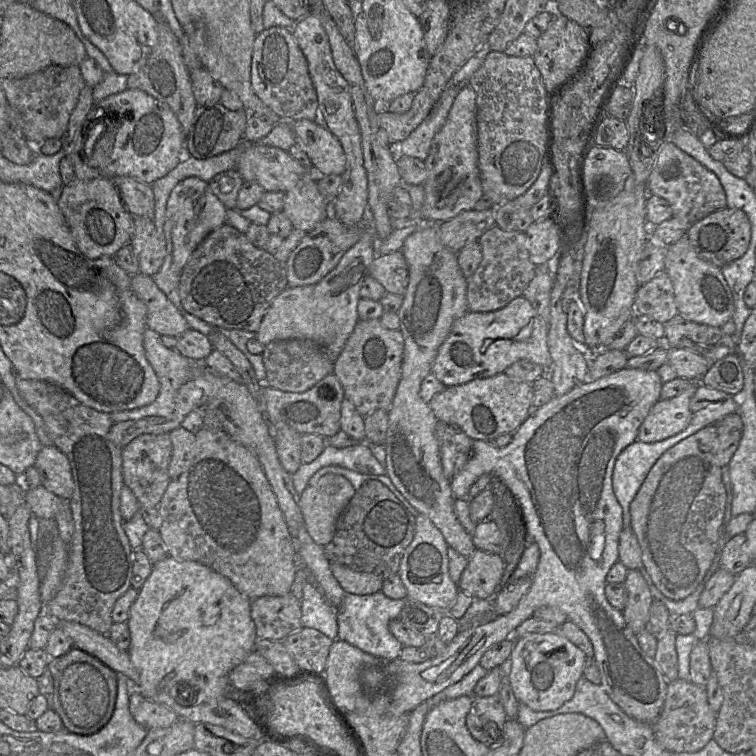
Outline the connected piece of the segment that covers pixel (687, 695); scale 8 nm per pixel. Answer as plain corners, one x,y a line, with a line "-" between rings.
677,679
667,684
663,709
651,724
657,743
674,753
694,753
703,749
713,738
717,714
709,706
706,687

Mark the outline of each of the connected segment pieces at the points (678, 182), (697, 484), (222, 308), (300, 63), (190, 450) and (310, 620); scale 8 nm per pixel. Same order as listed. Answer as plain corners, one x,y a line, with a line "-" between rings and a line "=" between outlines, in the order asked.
659,138
653,150
653,170
647,190
649,194
666,199
672,207
673,216
686,219
690,224
727,207
726,193
717,175
673,142
663,143
663,138
=
716,425
681,440
656,461
630,504
630,527
638,539
643,566
657,589
674,601
683,600
696,590
718,552
727,495
716,458
717,447
=
224,223
194,249
181,271
178,289
190,314
214,326
256,333
272,301
286,287
285,262
254,246
245,232
=
273,26
256,34
252,52
251,84
260,100
280,117
307,119
325,126
318,109
317,93
306,57
295,36
287,28
=
180,426
168,434
172,443
168,473
171,480
174,480
190,467
195,457
196,438
194,433
=
307,581
302,590
301,624
314,628
331,640
338,638
338,608
329,603
312,581

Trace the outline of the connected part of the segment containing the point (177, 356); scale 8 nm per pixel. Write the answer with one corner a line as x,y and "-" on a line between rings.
146,328
143,334
143,346
145,355
159,380
160,390
155,400
149,405
126,411
118,411
110,414
114,423
138,420
146,417
168,417
175,408
175,397
179,388
193,377
193,362
179,352
165,347
160,341
161,335
156,331

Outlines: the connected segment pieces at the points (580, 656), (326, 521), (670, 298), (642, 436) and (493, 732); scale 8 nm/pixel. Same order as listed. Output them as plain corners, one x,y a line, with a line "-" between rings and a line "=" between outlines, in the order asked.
559,629
552,633
532,633
520,637
503,665
505,676
520,704
534,711
552,711
573,697
586,661
585,653
561,634
=
326,474
315,485
304,489
298,498
298,506
306,529
317,544
326,546
332,540
337,519
355,492
352,484
345,477
337,474
=
665,271
639,286
634,300
634,314
646,315
665,324
677,313
673,285
=
691,382
681,394
659,399
640,425
637,439
645,443
658,442
686,429
692,418
690,399
697,386
698,382
=
498,694
486,697
473,697
466,725
471,736
490,748
503,735
507,721
501,698

